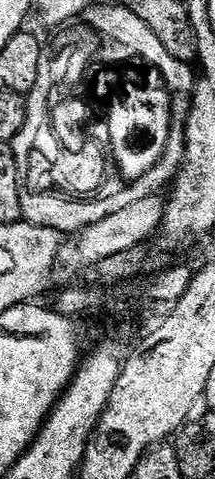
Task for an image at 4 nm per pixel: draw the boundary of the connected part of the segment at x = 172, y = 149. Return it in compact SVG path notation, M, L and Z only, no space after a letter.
M173 130L164 155L154 166L141 170L135 176L133 185L122 195L116 195L114 199L107 199L103 203L64 203L64 199L52 199L52 195L28 195L28 199L20 199L20 213L25 223L42 225L46 229L54 229L61 233L79 233L85 231L90 225L102 221L102 217L110 217L110 213L118 213L118 209L126 209L137 201L151 195L160 195L175 180L180 167L184 164L184 133L183 130Z

